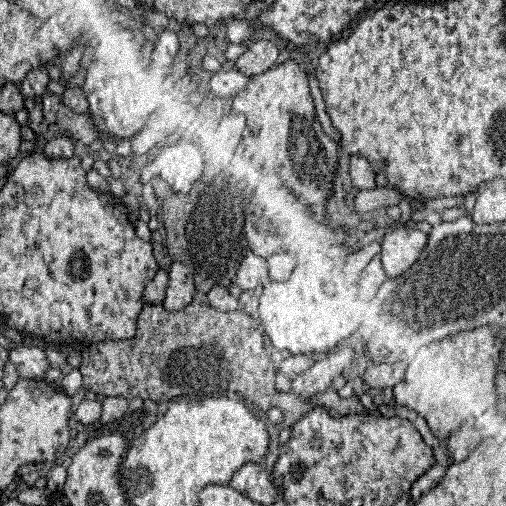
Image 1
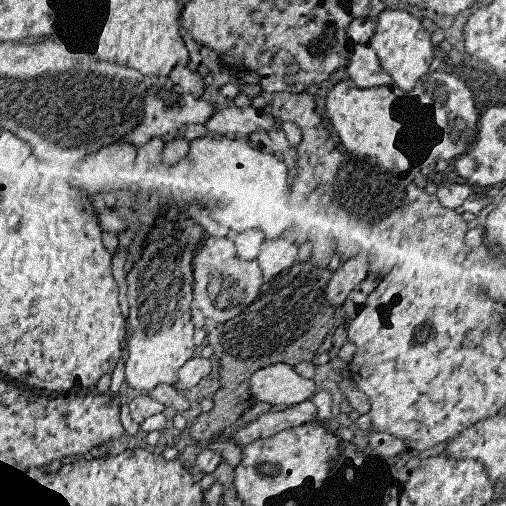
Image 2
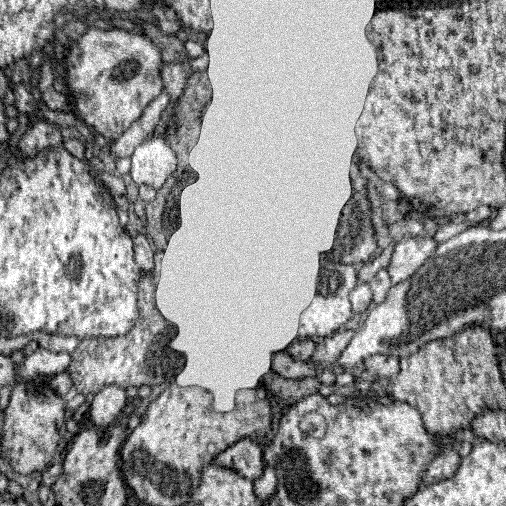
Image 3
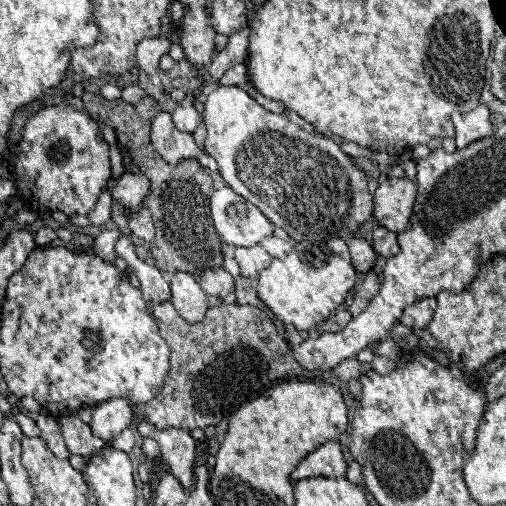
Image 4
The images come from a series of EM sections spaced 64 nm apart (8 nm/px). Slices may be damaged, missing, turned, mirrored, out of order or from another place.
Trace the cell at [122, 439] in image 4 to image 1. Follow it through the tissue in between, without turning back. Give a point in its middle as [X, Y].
[73, 383]

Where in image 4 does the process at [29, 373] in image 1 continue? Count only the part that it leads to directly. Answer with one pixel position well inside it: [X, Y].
[109, 419]

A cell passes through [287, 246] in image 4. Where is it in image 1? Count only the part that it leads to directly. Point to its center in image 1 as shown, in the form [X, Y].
[282, 267]

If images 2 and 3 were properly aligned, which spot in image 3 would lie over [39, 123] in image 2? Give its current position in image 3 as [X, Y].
[498, 248]

